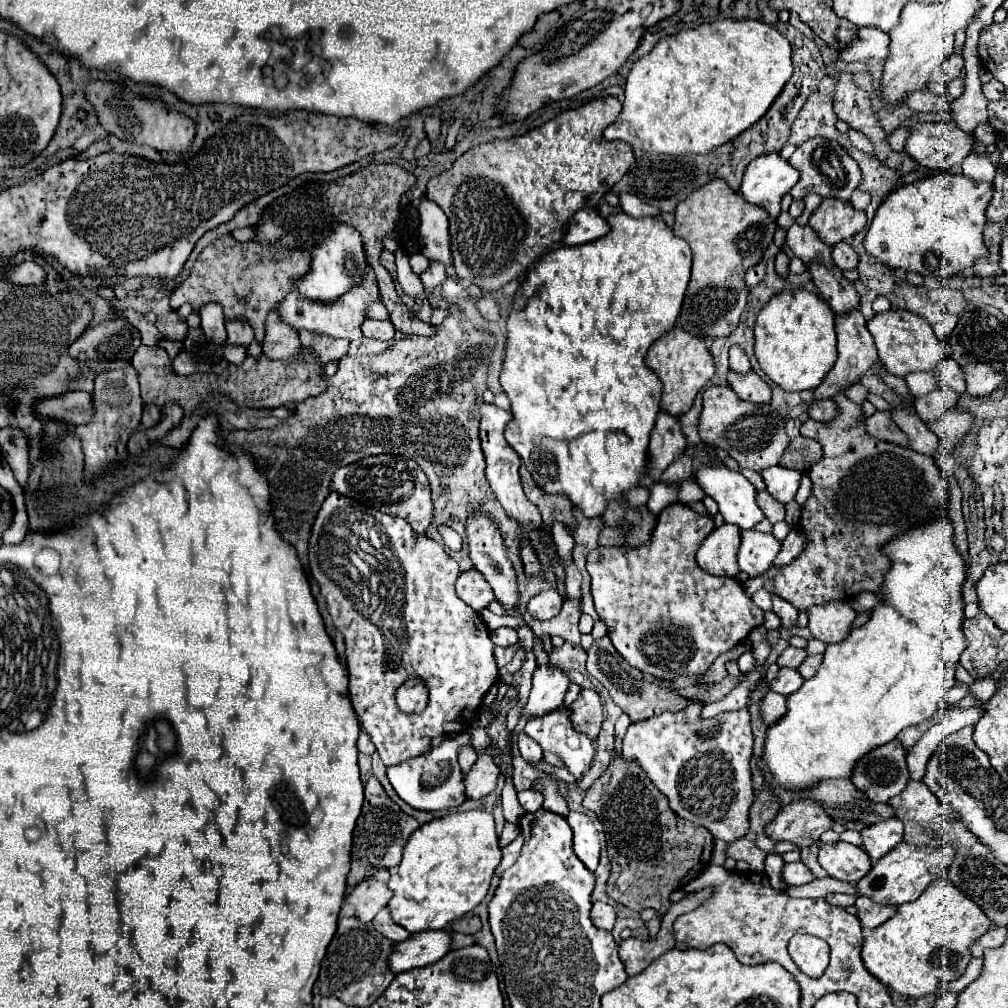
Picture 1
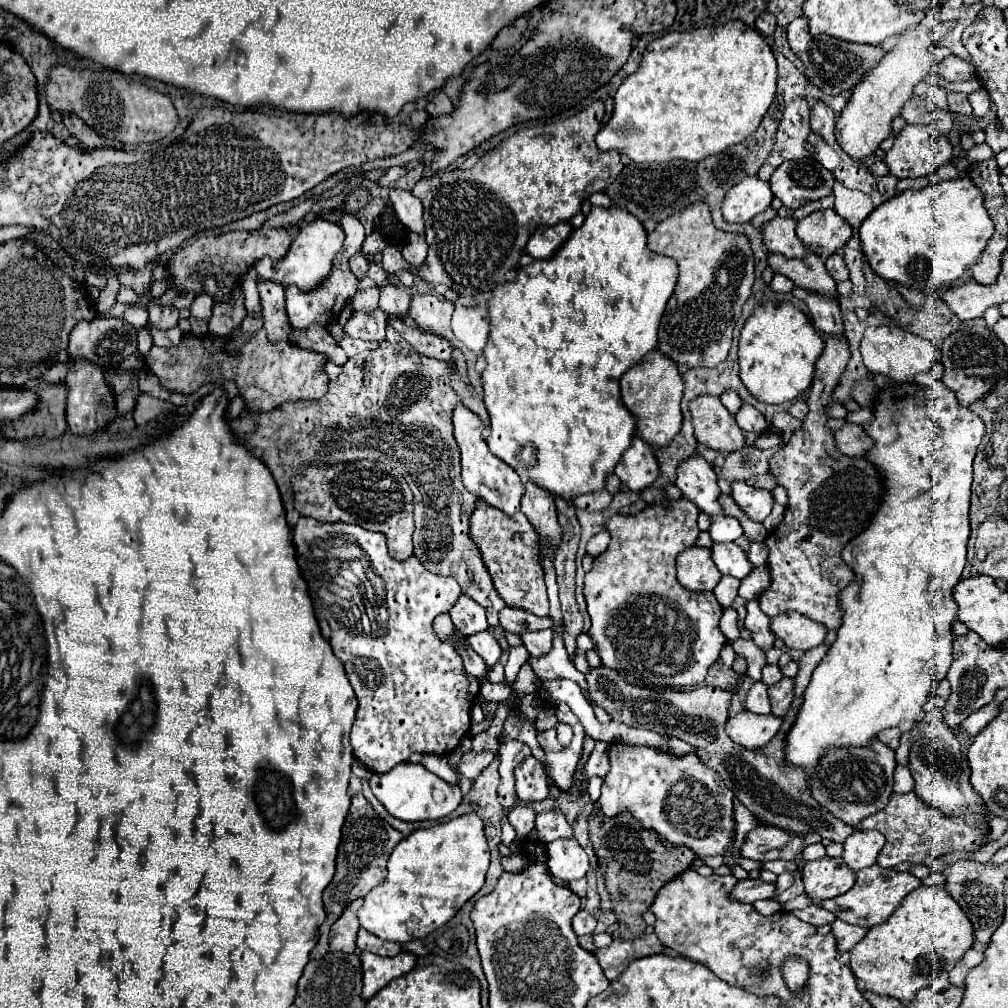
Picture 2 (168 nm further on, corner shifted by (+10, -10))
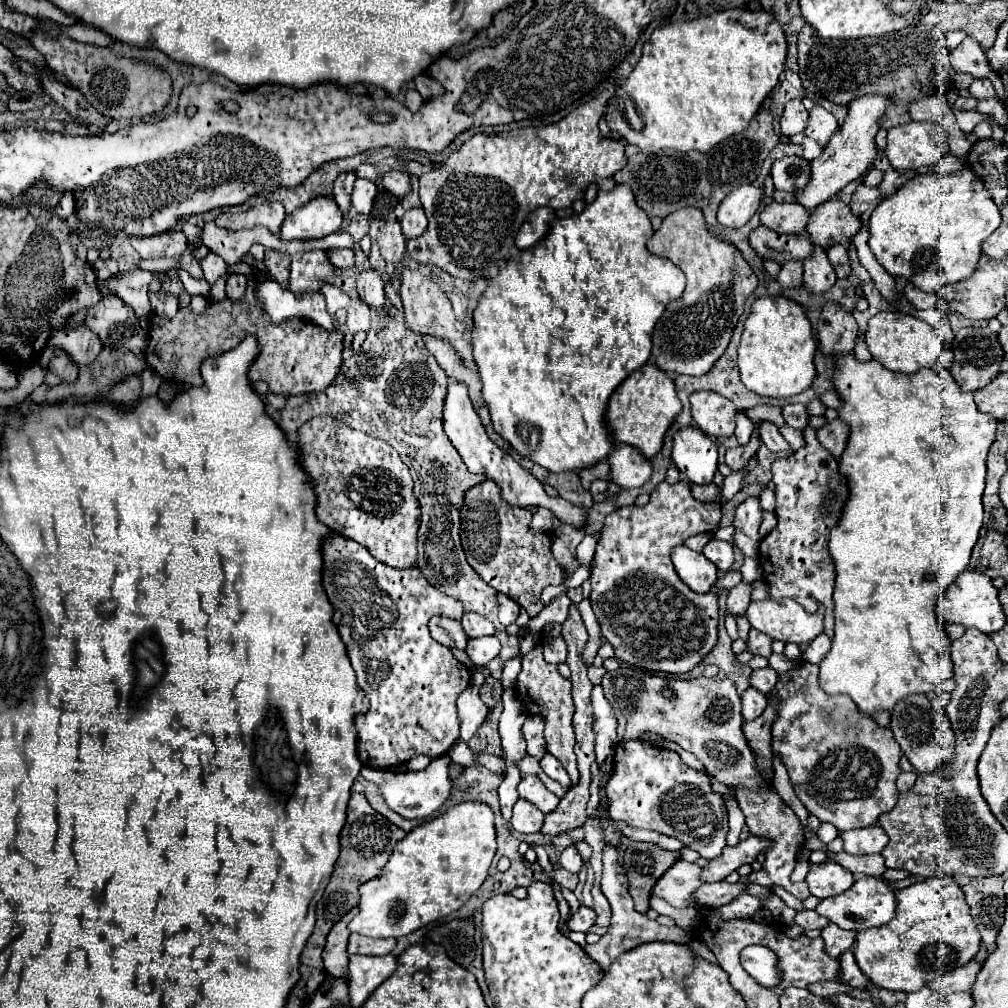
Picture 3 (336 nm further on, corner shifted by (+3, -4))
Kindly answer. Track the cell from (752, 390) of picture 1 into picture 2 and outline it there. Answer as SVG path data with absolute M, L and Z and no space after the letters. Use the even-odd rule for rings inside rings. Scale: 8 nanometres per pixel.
M747 402L741 404L739 412L735 414L735 420L741 426L741 430L745 430L745 432L751 432L751 430L763 432L763 430L767 430L767 420L763 418L763 414L755 406L751 406Z

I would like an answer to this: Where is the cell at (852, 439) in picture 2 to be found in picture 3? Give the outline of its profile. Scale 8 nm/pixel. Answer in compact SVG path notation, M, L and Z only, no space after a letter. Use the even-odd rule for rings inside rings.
M836 418L832 422L826 422L816 432L816 438L834 458L840 458L840 454L846 448L846 440L848 440L848 426Z

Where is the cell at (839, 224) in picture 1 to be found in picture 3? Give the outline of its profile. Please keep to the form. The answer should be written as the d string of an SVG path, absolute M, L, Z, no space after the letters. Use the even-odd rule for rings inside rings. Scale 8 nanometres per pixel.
M828 200L810 214L806 232L816 246L828 250L834 244L850 242L850 238L856 236L860 228L862 222L852 214L848 204L842 200Z

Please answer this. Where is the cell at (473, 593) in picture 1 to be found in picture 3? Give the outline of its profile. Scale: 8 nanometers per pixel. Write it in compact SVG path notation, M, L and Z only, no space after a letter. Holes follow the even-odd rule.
M468 612L462 616L462 628L470 638L482 638L482 636L494 634L494 624L474 612Z

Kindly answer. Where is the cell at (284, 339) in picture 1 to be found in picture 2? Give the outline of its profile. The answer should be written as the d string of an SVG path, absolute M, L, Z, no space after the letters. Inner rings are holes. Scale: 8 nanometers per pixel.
M259 282L261 296L261 314L263 314L263 330L267 332L269 342L287 340L291 326L285 314L285 288L275 282Z

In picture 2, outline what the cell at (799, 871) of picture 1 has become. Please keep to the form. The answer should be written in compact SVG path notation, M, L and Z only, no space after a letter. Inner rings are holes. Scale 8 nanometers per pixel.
M747 878L747 880L741 880L735 890L733 890L733 898L735 900L741 900L741 902L757 902L757 900L765 900L765 898L773 898L775 894L775 884L771 882L763 882L761 878L753 880L753 878Z

